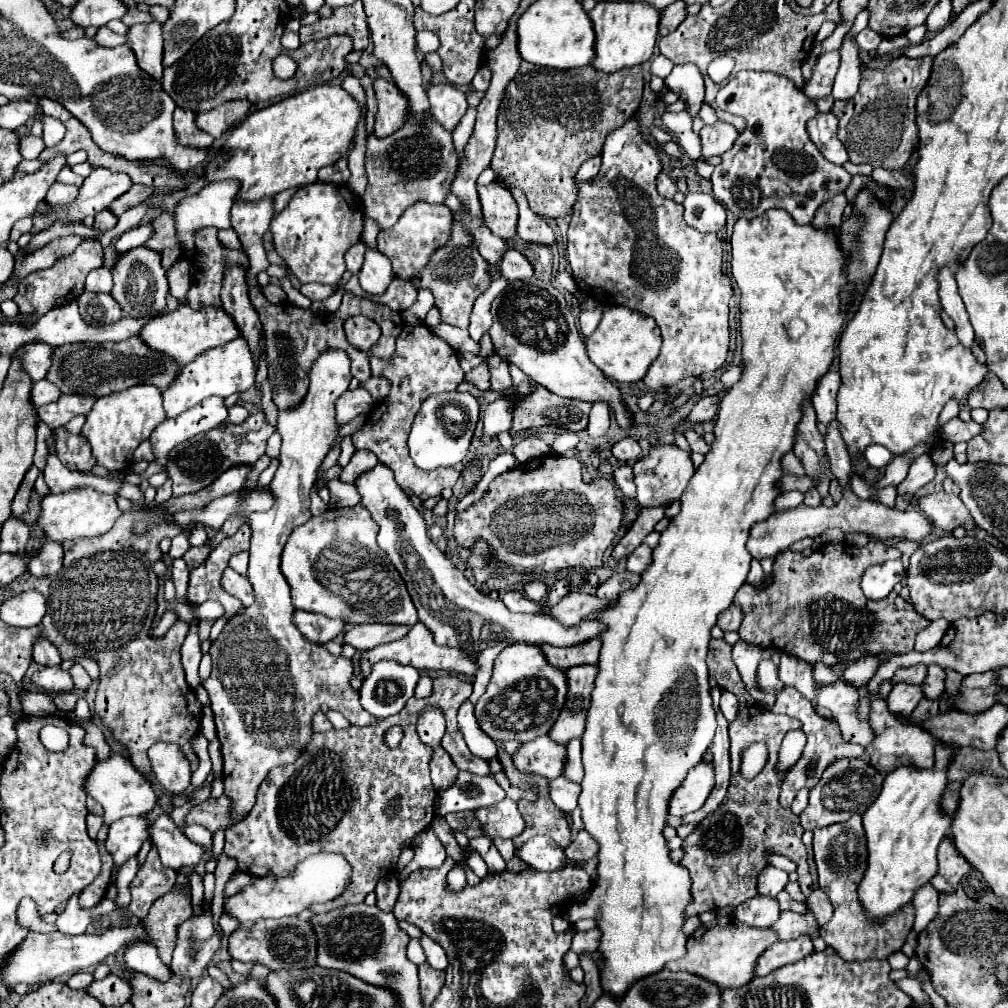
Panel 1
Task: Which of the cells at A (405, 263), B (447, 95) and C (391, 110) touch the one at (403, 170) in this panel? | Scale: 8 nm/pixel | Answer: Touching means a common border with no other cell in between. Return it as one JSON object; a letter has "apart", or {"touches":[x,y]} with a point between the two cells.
{"A":{"touches":[412,205]},"B":{"touches":[440,123]},"C":{"touches":[389,134]}}

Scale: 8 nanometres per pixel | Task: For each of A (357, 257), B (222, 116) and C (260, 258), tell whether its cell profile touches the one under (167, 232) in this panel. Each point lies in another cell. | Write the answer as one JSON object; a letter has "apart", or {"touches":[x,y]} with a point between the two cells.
{"A":"apart","B":"apart","C":"apart"}

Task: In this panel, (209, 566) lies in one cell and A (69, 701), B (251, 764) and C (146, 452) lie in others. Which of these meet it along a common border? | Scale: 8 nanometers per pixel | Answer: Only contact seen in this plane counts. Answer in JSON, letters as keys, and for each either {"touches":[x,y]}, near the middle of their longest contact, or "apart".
{"A":"apart","B":{"touches":[250,535]},"C":"apart"}

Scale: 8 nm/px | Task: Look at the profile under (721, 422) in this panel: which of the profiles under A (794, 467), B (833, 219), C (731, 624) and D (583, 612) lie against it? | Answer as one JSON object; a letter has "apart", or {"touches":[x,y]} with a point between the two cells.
{"A":{"touches":[782,459]},"B":{"touches":[824,227]},"C":{"touches":[722,611]},"D":{"touches":[601,610]}}

